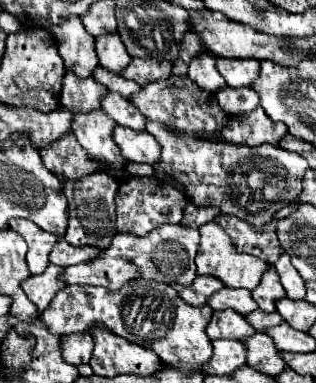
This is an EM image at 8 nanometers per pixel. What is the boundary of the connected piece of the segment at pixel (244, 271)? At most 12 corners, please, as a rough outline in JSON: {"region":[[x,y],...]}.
{"region":[[215,223],[199,227],[199,275],[253,291],[269,265],[237,253]]}

